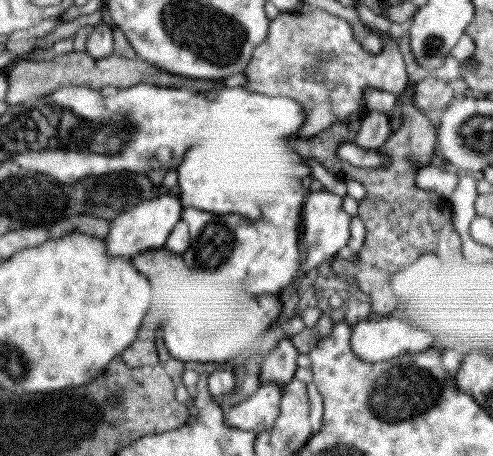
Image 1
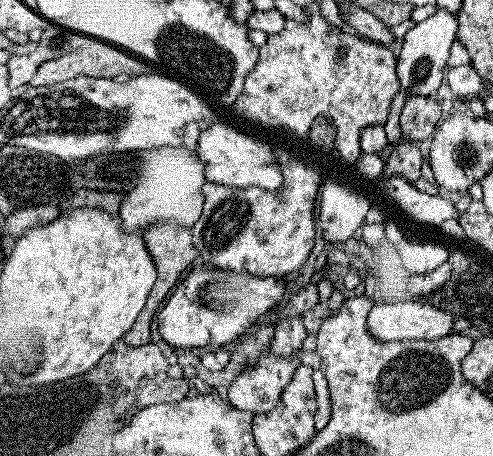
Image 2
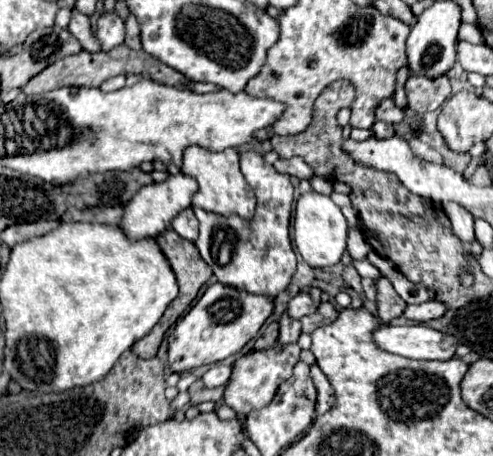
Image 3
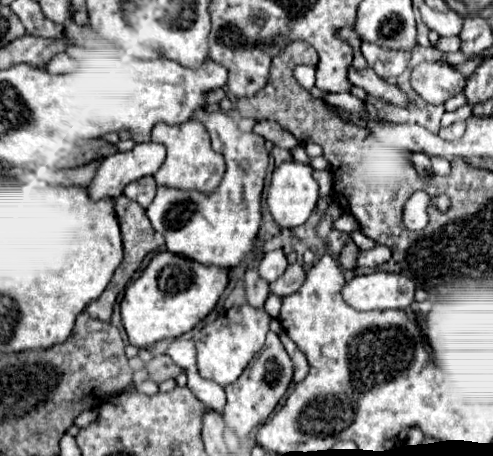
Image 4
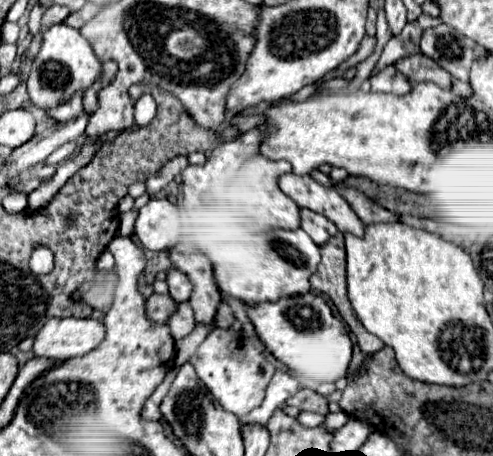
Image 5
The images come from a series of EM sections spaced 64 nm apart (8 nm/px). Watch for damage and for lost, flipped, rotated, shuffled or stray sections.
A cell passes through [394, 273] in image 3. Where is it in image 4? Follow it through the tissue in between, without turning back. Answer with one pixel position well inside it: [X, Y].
[363, 243]

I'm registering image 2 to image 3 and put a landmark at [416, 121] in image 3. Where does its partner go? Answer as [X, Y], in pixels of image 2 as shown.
[410, 153]

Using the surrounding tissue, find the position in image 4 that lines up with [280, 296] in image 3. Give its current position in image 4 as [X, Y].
[242, 264]

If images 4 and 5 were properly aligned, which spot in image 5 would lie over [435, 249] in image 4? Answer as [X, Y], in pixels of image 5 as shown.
[21, 297]

